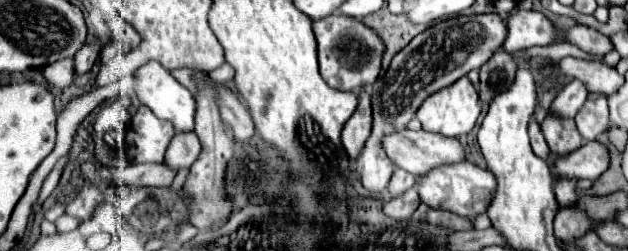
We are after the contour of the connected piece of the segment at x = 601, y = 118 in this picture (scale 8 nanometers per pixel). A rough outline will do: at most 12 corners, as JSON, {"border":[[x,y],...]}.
{"border":[[606,98],[588,100],[576,114],[584,140],[610,126]]}

